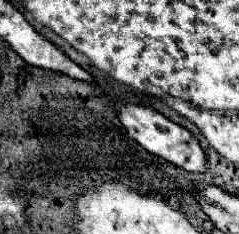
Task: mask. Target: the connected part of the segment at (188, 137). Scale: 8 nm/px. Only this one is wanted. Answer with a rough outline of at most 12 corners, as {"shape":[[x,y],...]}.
{"shape":[[118,104],[132,140],[186,170],[206,172],[194,134],[160,112]]}

